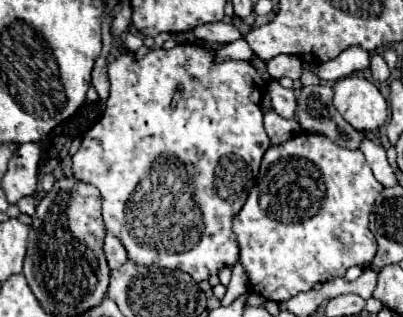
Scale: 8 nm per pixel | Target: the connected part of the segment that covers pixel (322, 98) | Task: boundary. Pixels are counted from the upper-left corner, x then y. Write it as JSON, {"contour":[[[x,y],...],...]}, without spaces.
{"contour":[[[304,86],[298,96],[296,118],[304,132],[322,134],[330,138],[336,146],[346,150],[358,150],[360,142],[368,136],[372,142],[382,146],[378,136],[366,134],[362,130],[352,128],[340,112],[332,104],[332,88],[330,86]]]}

